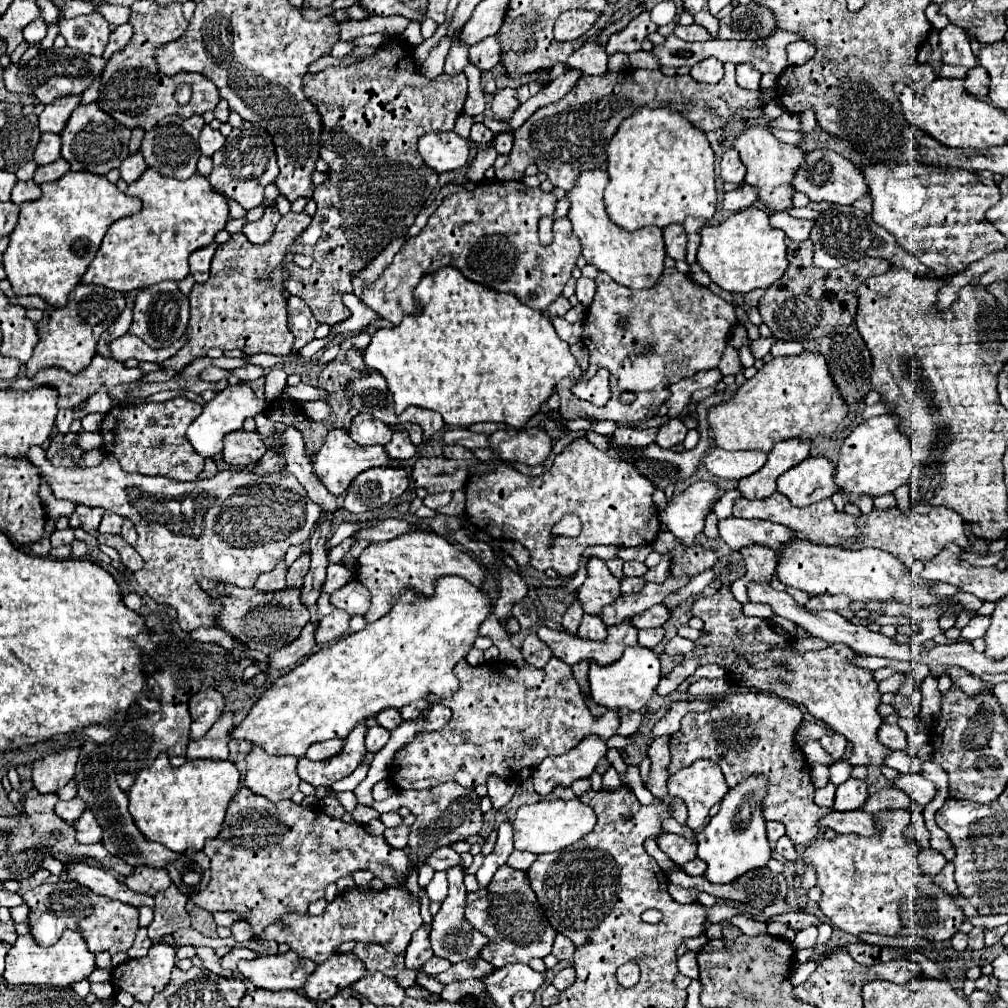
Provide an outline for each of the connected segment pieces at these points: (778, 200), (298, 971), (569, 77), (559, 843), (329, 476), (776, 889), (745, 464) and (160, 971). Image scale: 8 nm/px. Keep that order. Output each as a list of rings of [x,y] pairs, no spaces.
[[[745,122],[745,128],[735,136],[733,148],[739,152],[741,162],[747,166],[745,182],[759,188],[759,200],[767,206],[779,210],[787,210],[793,206],[793,176],[797,174],[797,168],[801,168],[805,160],[805,152],[799,146],[783,144],[777,140],[767,126],[753,126]]]
[[[295,952],[275,954],[275,956],[257,956],[255,960],[239,962],[241,976],[249,978],[257,988],[267,990],[301,990],[307,978],[313,974],[317,964],[313,960],[299,958]]]
[[[567,70],[565,74],[557,76],[553,82],[549,82],[541,92],[537,92],[535,96],[531,96],[525,104],[519,104],[517,112],[513,112],[513,116],[509,120],[505,120],[505,124],[509,126],[507,132],[513,132],[517,130],[521,124],[525,124],[525,120],[539,108],[547,106],[547,104],[553,104],[557,102],[559,98],[563,98],[569,90],[573,90],[573,86],[581,80],[583,72],[577,72],[577,70]]]
[[[579,798],[571,800],[539,800],[535,804],[525,804],[517,810],[517,816],[513,820],[513,832],[515,832],[515,850],[527,850],[533,854],[545,854],[555,852],[571,846],[579,838],[587,836],[595,828],[597,816],[593,808],[585,806]]]
[[[335,428],[325,436],[325,442],[321,446],[321,450],[315,454],[313,458],[313,468],[317,472],[317,476],[321,476],[323,486],[333,494],[339,496],[341,492],[345,492],[351,484],[351,480],[361,474],[367,468],[373,466],[389,466],[391,460],[385,454],[383,446],[359,446],[357,442],[351,440],[349,432],[345,432],[345,428]]]
[[[680,866],[673,868],[669,874],[671,884],[683,886],[683,888],[699,888],[715,898],[725,900],[737,900],[743,904],[753,906],[755,910],[763,910],[765,906],[779,902],[787,894],[787,882],[783,874],[771,872],[765,868],[755,868],[753,872],[745,872],[745,876],[739,876],[733,880],[733,884],[709,884],[705,876],[689,876]]]
[[[709,448],[709,452],[703,458],[705,468],[719,478],[729,478],[729,480],[741,480],[745,476],[755,474],[763,464],[767,462],[765,452],[757,450],[737,450],[737,452],[727,452],[723,448]]]
[[[159,942],[151,946],[149,954],[137,960],[127,960],[113,968],[113,986],[131,992],[135,1000],[149,1002],[153,994],[161,992],[175,966],[175,946]]]

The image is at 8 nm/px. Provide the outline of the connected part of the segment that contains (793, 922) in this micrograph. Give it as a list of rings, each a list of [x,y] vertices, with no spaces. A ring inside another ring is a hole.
[[[789,912],[789,914],[783,914],[783,916],[773,916],[773,918],[769,918],[769,922],[787,924],[793,930],[801,930],[801,928],[807,928],[807,926],[819,926],[821,924],[817,916],[807,914],[807,912]]]

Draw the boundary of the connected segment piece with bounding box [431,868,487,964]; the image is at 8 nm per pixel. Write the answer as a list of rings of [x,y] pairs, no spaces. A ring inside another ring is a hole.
[[[449,868],[447,878],[449,878],[449,896],[441,904],[439,912],[433,916],[431,944],[433,944],[435,956],[447,958],[451,964],[457,964],[461,960],[475,958],[479,954],[479,950],[487,944],[487,938],[481,936],[463,916],[463,908],[467,906],[467,902],[465,902],[467,892],[465,892],[465,886],[463,886],[463,868]]]

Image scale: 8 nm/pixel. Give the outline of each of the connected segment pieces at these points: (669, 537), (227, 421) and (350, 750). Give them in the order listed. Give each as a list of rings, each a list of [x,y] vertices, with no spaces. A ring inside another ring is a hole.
[[[661,530],[657,534],[657,540],[653,540],[651,548],[655,552],[659,552],[661,556],[665,556],[665,552],[671,552],[671,574],[673,576],[695,576],[699,572],[705,572],[707,568],[715,566],[717,562],[717,552],[711,548],[705,548],[697,542],[693,542],[691,546],[685,546],[683,540],[675,538],[671,532]]]
[[[247,384],[227,386],[225,390],[217,392],[217,396],[211,402],[207,402],[203,406],[203,412],[191,422],[191,426],[187,428],[187,440],[203,458],[209,458],[209,456],[223,450],[223,436],[225,434],[229,434],[233,430],[241,430],[247,416],[257,416],[257,414],[265,412],[265,408],[267,408],[267,402],[259,400],[251,386],[247,386]]]
[[[361,720],[357,728],[343,740],[343,750],[337,756],[331,756],[329,760],[311,762],[311,760],[299,760],[297,772],[299,778],[313,784],[313,786],[331,786],[335,780],[341,780],[349,776],[365,758],[365,732],[367,722]]]

